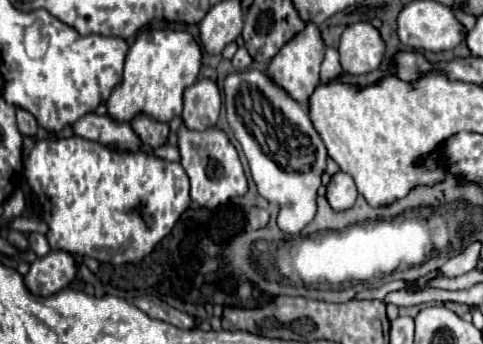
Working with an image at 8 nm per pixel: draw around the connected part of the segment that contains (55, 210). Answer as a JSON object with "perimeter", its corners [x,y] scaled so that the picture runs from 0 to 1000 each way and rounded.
{"perimeter":[[[147,395],[126,407],[81,407],[52,471],[52,512],[72,558],[89,634],[101,651],[106,727],[135,727],[164,744],[193,744],[209,762],[288,762],[337,698],[391,599],[391,517],[371,471],[350,471],[300,442],[251,448],[213,419]]]}

